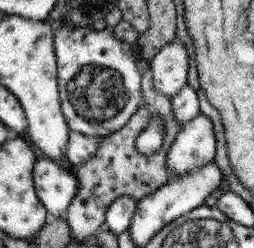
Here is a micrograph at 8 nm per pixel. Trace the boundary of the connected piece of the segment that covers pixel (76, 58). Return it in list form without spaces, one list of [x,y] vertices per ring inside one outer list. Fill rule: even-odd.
[[[66,24],[53,38],[57,55],[57,81],[60,91],[60,108],[70,130],[80,132],[88,137],[99,139],[113,132],[120,131],[146,103],[142,99],[142,71],[138,69],[136,45],[124,43],[114,35],[114,27],[95,30],[92,26],[80,27]]]

